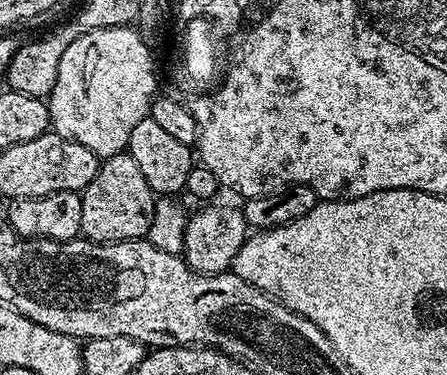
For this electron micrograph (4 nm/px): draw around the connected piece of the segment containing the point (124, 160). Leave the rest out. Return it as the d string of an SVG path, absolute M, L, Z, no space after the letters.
M127 150L105 156L100 161L99 170L82 193L80 236L96 244L145 239L154 222L157 199L150 182L146 182L142 169L134 163L134 158Z

